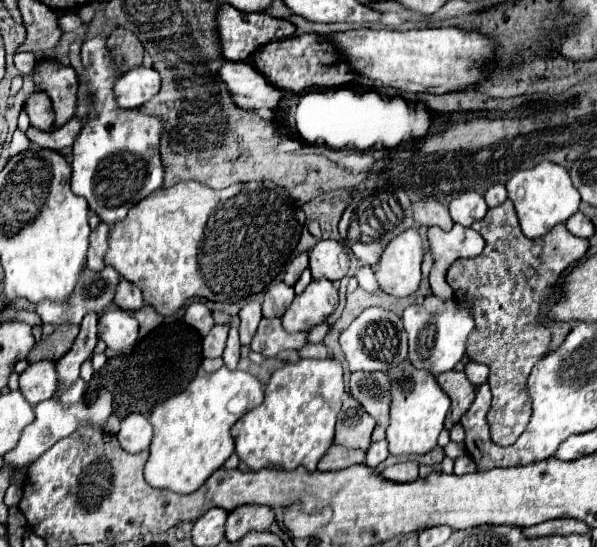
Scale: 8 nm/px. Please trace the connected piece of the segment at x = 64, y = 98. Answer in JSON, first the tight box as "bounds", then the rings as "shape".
{"bounds":[32,59,78,127],"shape":[[[40,59],[32,71],[32,79],[36,89],[44,91],[50,97],[56,113],[56,127],[66,125],[76,109],[78,79],[74,69],[58,61]]]}

